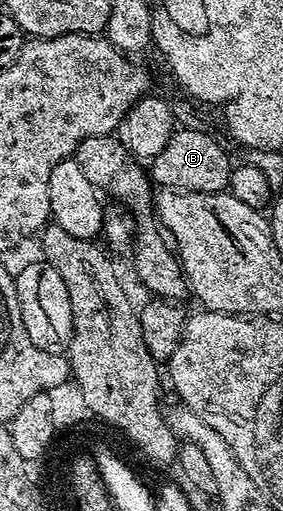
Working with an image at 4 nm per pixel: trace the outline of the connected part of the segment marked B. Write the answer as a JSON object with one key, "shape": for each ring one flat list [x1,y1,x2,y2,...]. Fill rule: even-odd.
{"shape":[[181,126,174,132,171,142,167,142,167,147,151,161,151,180,165,190,223,192,228,189,234,167,234,161,229,161,224,146,211,133]]}

